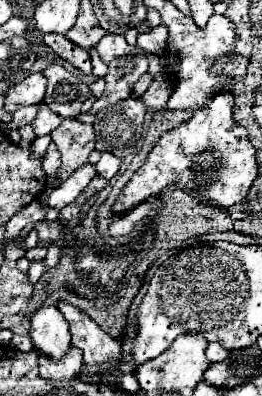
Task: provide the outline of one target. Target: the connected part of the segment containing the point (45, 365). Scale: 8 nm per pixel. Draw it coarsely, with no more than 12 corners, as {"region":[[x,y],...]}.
{"region":[[71,347],[59,361],[39,353],[43,379],[73,379],[81,371],[81,353]]}

